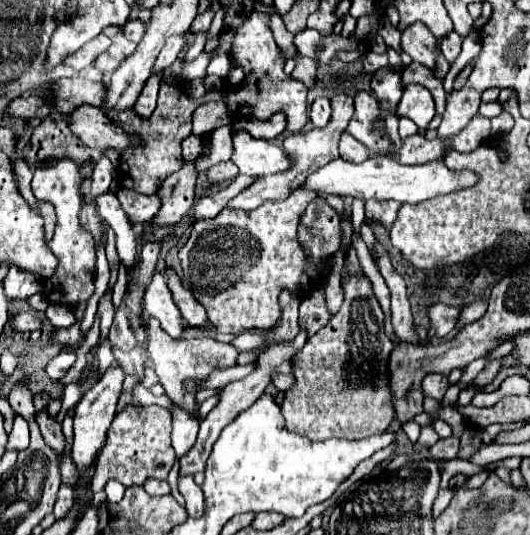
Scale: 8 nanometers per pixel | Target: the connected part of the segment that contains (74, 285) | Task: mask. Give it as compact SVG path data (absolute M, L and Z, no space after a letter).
M63 157L57 161L57 165L49 167L49 169L37 169L33 173L33 195L41 201L49 201L55 205L57 211L57 227L55 227L55 235L49 241L49 249L51 253L57 257L59 265L55 269L55 273L45 279L43 283L43 295L49 303L59 303L69 307L77 321L71 327L55 327L49 333L49 345L75 345L81 337L81 319L83 313L87 309L87 301L95 291L95 277L97 277L97 267L95 267L95 245L93 245L93 237L89 233L85 233L85 229L81 229L79 225L79 209L81 209L81 177L77 171L77 165Z

